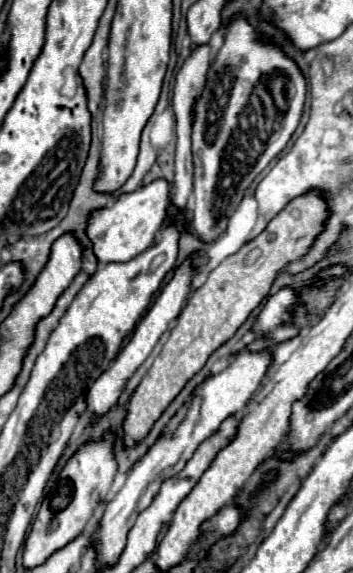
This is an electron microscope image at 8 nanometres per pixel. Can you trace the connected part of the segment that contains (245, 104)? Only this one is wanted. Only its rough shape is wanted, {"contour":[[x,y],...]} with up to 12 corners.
{"contour":[[245,18],[195,106],[193,230],[213,242],[287,146],[305,76]]}

